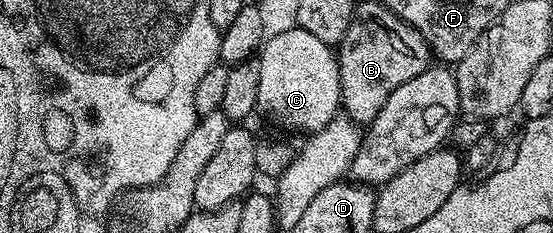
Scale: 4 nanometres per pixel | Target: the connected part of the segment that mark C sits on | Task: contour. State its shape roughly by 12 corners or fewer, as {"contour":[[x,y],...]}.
{"contour":[[296,26],[268,35],[260,113],[302,134],[340,115],[339,57]]}

